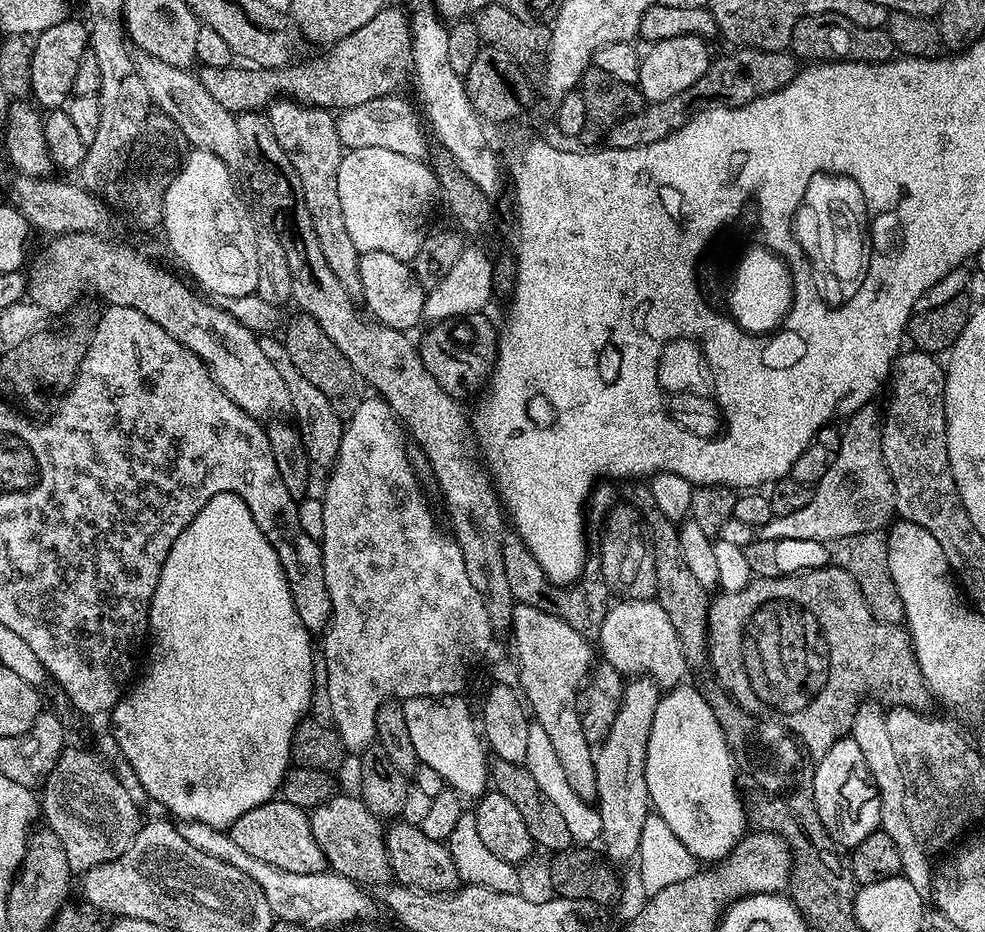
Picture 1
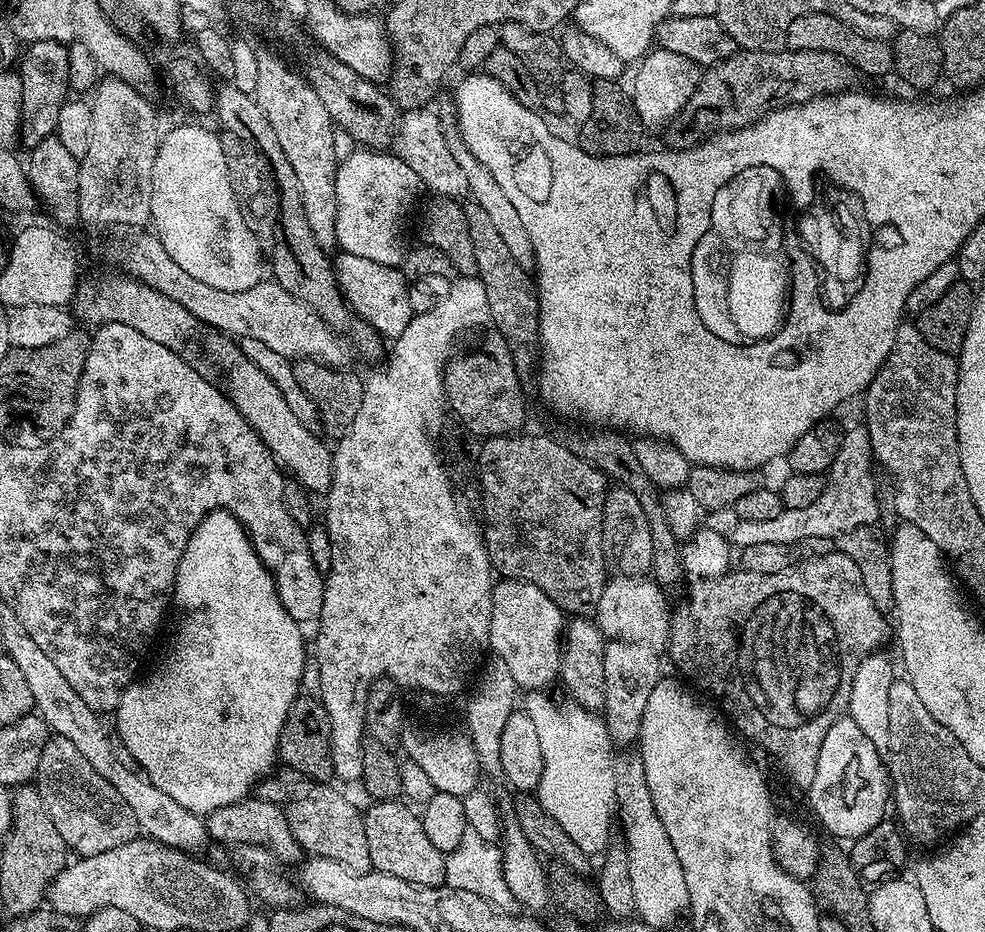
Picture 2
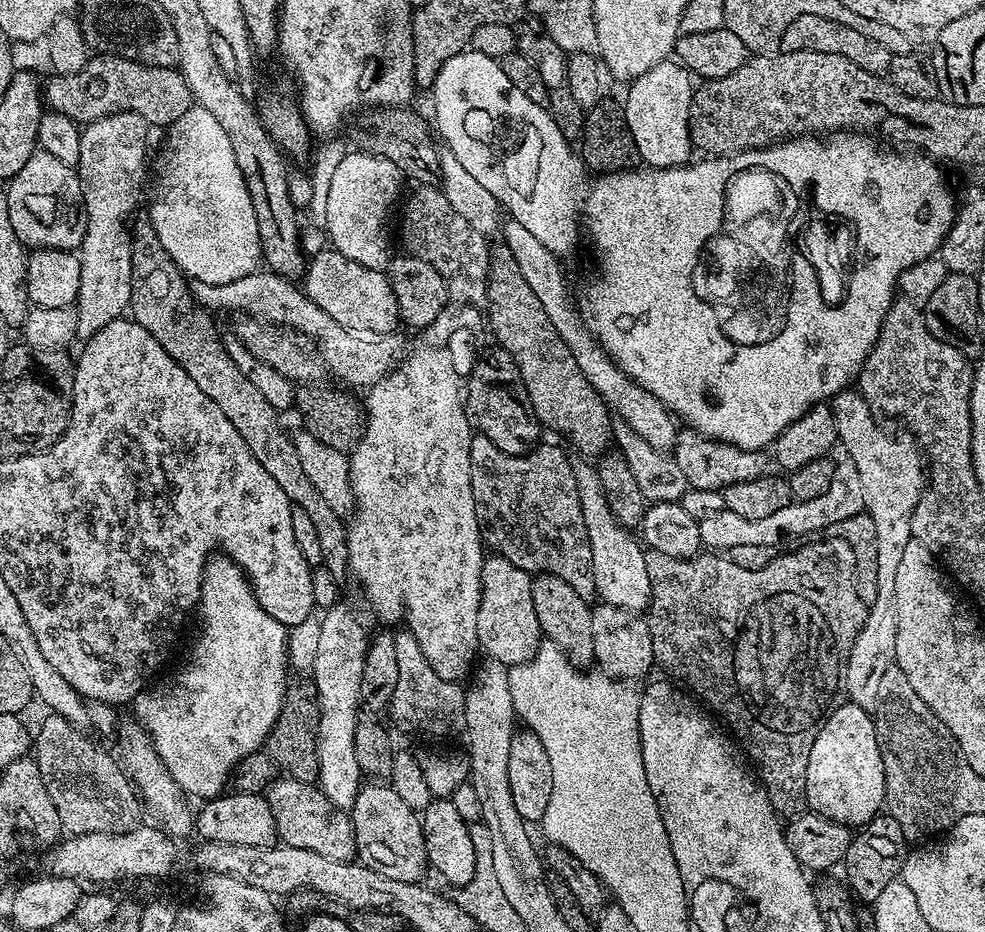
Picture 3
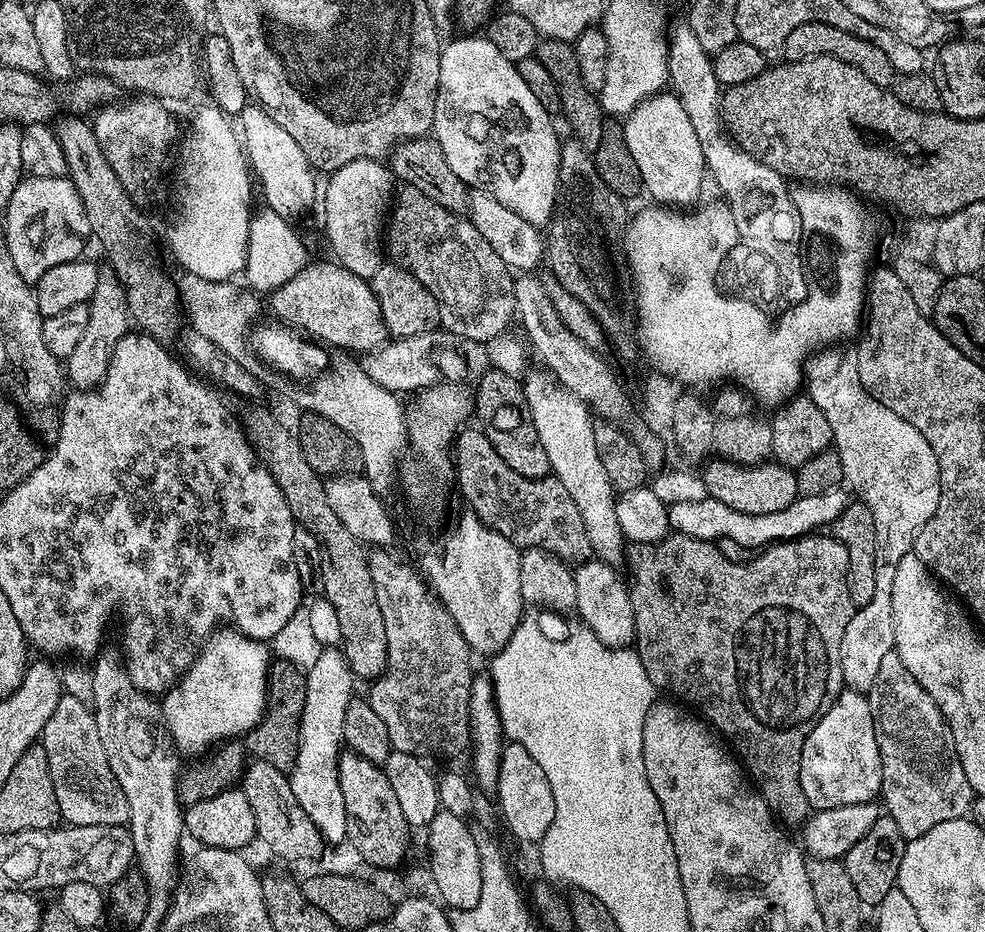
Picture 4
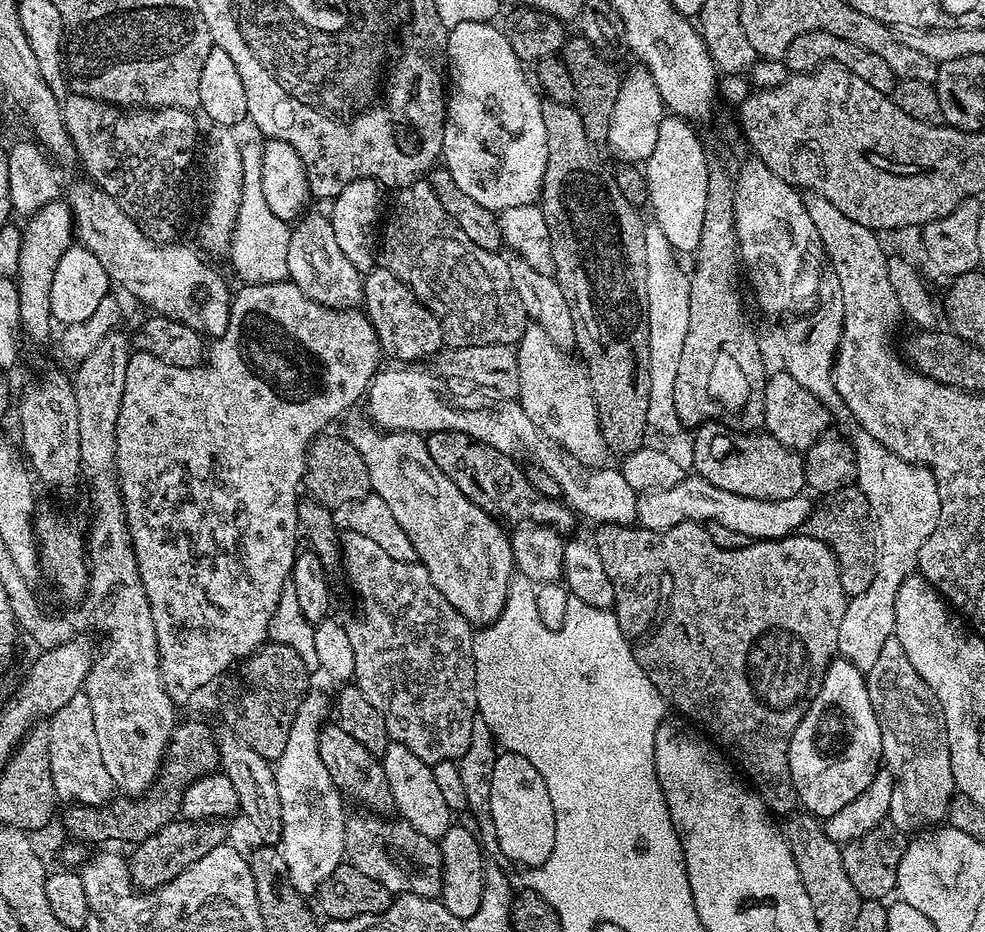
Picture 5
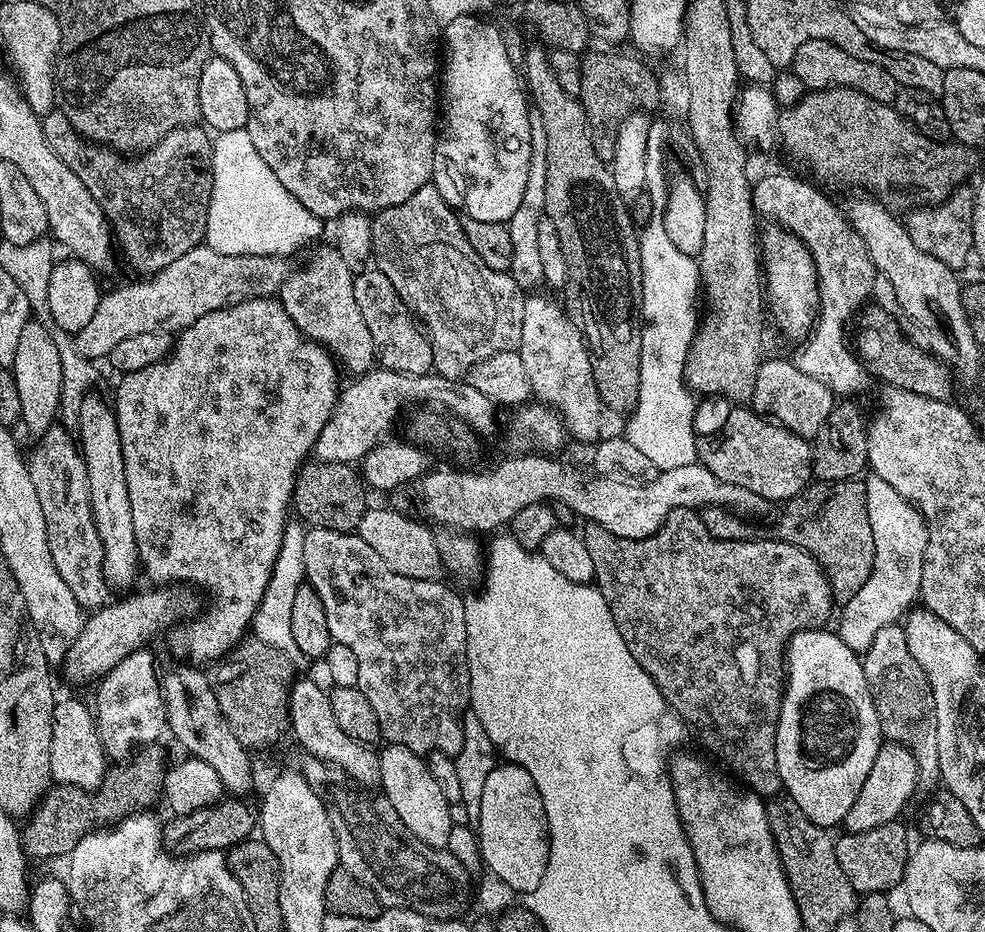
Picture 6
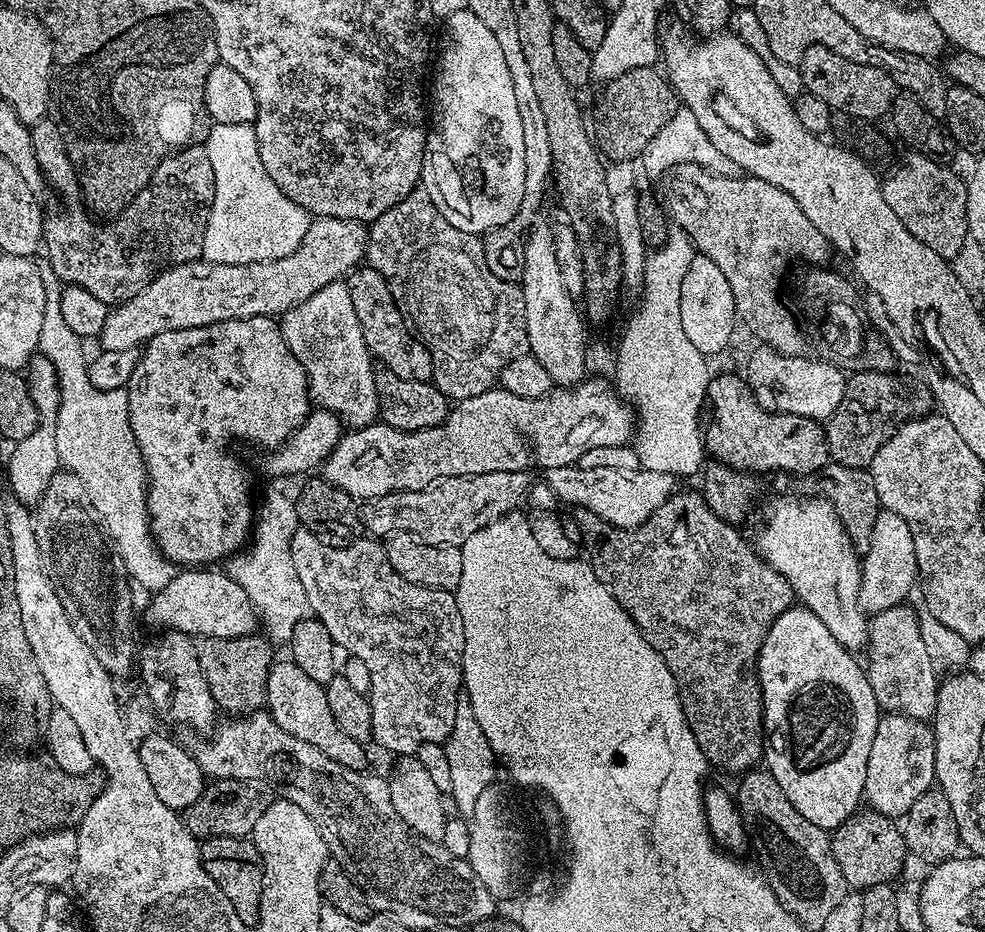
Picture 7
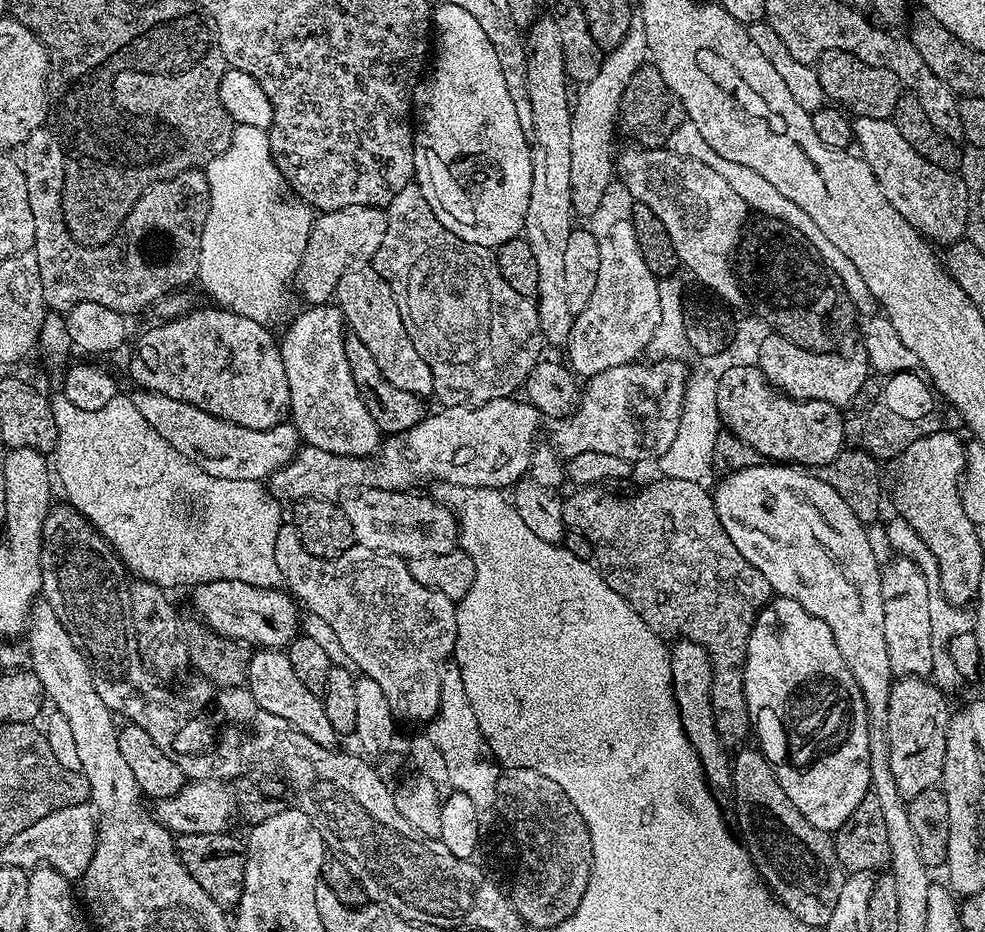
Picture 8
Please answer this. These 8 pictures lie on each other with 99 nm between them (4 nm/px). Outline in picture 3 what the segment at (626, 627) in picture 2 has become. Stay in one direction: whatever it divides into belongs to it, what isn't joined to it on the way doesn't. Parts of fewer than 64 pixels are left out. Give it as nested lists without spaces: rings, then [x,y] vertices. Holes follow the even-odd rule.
[[[580,463],[584,464],[575,465],[576,489],[580,495],[582,516],[588,527],[594,582],[599,599],[605,604],[618,606],[627,612],[643,613],[652,597],[650,574],[646,574],[645,549],[641,541],[629,529],[621,526],[618,518],[614,518],[614,514],[610,514],[610,506],[604,497],[599,471],[593,465],[592,468],[588,465],[591,463]]]

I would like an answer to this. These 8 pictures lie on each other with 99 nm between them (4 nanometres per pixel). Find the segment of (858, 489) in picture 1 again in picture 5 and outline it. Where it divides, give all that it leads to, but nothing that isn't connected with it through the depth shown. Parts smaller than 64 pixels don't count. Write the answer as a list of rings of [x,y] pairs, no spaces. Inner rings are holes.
[[[688,474],[682,482],[678,482],[678,486],[670,486],[670,490],[643,493],[636,502],[636,520],[639,527],[648,528],[652,532],[665,532],[681,524],[683,520],[695,520],[702,525],[717,524],[728,532],[748,536],[744,538],[752,542],[781,540],[784,536],[799,533],[807,525],[814,504],[806,497],[807,495],[801,494],[781,500],[742,498],[742,494],[718,490],[718,486],[710,486],[710,482],[706,482],[701,476]]]

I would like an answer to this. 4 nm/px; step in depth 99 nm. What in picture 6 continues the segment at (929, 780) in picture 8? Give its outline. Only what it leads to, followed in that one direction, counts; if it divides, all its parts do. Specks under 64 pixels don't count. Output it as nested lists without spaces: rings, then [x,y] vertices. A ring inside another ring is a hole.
[[[899,742],[881,743],[878,758],[874,758],[874,766],[870,766],[870,774],[866,774],[862,790],[858,790],[858,798],[854,798],[854,806],[846,810],[843,827],[850,832],[861,832],[899,821],[900,811],[907,806],[912,794],[917,792],[919,782],[918,766],[911,748]]]

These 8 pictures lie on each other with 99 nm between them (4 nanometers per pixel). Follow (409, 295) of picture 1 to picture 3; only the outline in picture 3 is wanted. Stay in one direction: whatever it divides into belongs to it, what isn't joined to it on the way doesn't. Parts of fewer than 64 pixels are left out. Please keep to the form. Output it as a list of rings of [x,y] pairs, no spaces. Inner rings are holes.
[[[335,250],[315,253],[307,261],[302,291],[308,299],[326,310],[334,322],[346,326],[351,332],[373,332],[387,336],[395,333],[396,324],[401,323],[398,298],[394,298],[387,275],[379,268],[362,266],[362,262],[354,262],[354,258],[346,258],[346,254]]]

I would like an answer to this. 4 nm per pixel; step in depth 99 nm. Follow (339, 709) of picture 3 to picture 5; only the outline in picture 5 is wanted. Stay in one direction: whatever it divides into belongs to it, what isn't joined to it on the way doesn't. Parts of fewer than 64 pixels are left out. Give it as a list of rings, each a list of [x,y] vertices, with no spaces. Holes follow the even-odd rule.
[[[316,690],[309,691],[304,697],[302,706],[298,706],[298,714],[294,718],[294,726],[290,726],[290,738],[286,742],[286,750],[282,750],[282,758],[275,761],[274,771],[278,786],[278,802],[280,803],[280,834],[278,847],[282,858],[286,858],[286,870],[294,890],[308,898],[316,893],[322,882],[334,874],[334,870],[345,859],[344,855],[344,813],[345,797],[335,782],[330,778],[330,770],[326,770],[326,762],[322,762],[322,754],[318,750],[320,730],[330,716],[330,700]]]

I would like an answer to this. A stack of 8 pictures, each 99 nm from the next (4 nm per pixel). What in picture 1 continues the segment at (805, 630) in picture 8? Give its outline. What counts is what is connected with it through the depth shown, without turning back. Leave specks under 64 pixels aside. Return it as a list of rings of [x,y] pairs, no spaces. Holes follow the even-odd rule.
[[[851,738],[834,742],[834,746],[830,746],[825,756],[815,761],[814,802],[826,834],[831,838],[833,845],[841,849],[856,848],[858,842],[862,842],[862,838],[870,838],[870,834],[879,829],[878,790],[866,766],[866,758],[862,758],[862,750],[858,750],[858,742]]]

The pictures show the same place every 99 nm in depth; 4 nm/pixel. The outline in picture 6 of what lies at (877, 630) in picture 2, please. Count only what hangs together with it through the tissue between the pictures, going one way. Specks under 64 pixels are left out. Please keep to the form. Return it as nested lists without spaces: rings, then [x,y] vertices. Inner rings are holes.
[[[675,508],[666,518],[663,526],[654,534],[637,540],[618,538],[618,534],[610,534],[610,530],[606,530],[601,524],[585,523],[582,535],[586,542],[586,550],[590,550],[590,558],[594,558],[594,570],[596,571],[594,583],[610,606],[610,614],[618,626],[618,634],[622,634],[622,642],[626,642],[630,654],[634,654],[634,658],[644,667],[646,674],[650,674],[650,678],[656,683],[668,705],[680,715],[681,721],[691,731],[693,728],[697,738],[714,755],[721,756],[737,772],[735,775],[757,796],[776,798],[782,792],[776,757],[776,727],[780,717],[780,703],[784,697],[788,640],[796,632],[803,632],[805,628],[827,625],[826,622],[831,616],[833,619],[832,585],[828,583],[828,574],[820,565],[819,560],[811,556],[805,548],[790,544],[784,538],[780,540],[723,540],[722,537],[715,536],[708,529],[707,522],[700,516],[703,515],[694,508]]]

